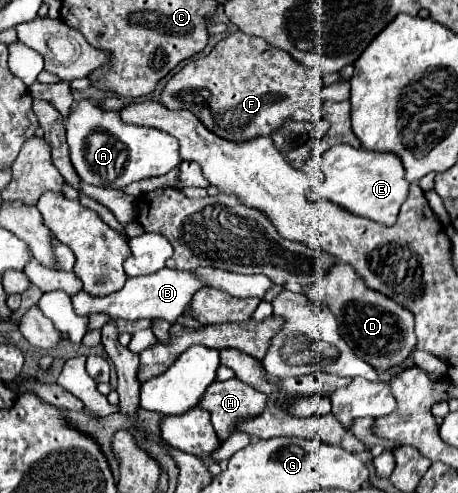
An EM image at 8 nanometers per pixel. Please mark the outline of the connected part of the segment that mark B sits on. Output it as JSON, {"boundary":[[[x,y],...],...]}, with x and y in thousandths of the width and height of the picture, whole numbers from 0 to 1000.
{"boundary":[[[354,544],[354,548],[345,548],[341,556],[328,556],[328,560],[279,564],[266,588],[258,588],[249,596],[236,596],[236,600],[205,600],[205,596],[192,596],[192,592],[175,588],[170,596],[157,600],[157,625],[175,641],[197,641],[197,637],[223,633],[240,645],[271,645],[271,649],[354,645],[371,657],[384,657],[389,641],[410,621],[424,592],[437,588],[441,580],[450,580],[450,576],[437,572],[432,564],[424,564],[415,552]]]}

